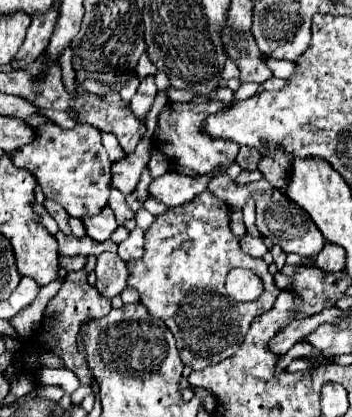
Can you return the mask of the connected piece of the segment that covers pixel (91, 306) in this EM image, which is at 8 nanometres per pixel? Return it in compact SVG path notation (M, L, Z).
M77 271L77 273L69 273L63 287L59 289L59 293L49 301L47 309L45 309L45 315L53 315L55 313L55 319L49 321L49 329L53 329L55 337L59 339L59 347L55 349L55 355L59 355L67 369L75 371L81 385L89 385L91 383L91 371L85 363L85 359L79 355L79 349L77 349L77 335L79 335L79 327L81 327L81 321L85 319L95 319L95 317L103 317L111 311L111 299L103 299L103 295L99 295L99 291L95 291L95 287L91 287L87 283L87 273L85 271Z

